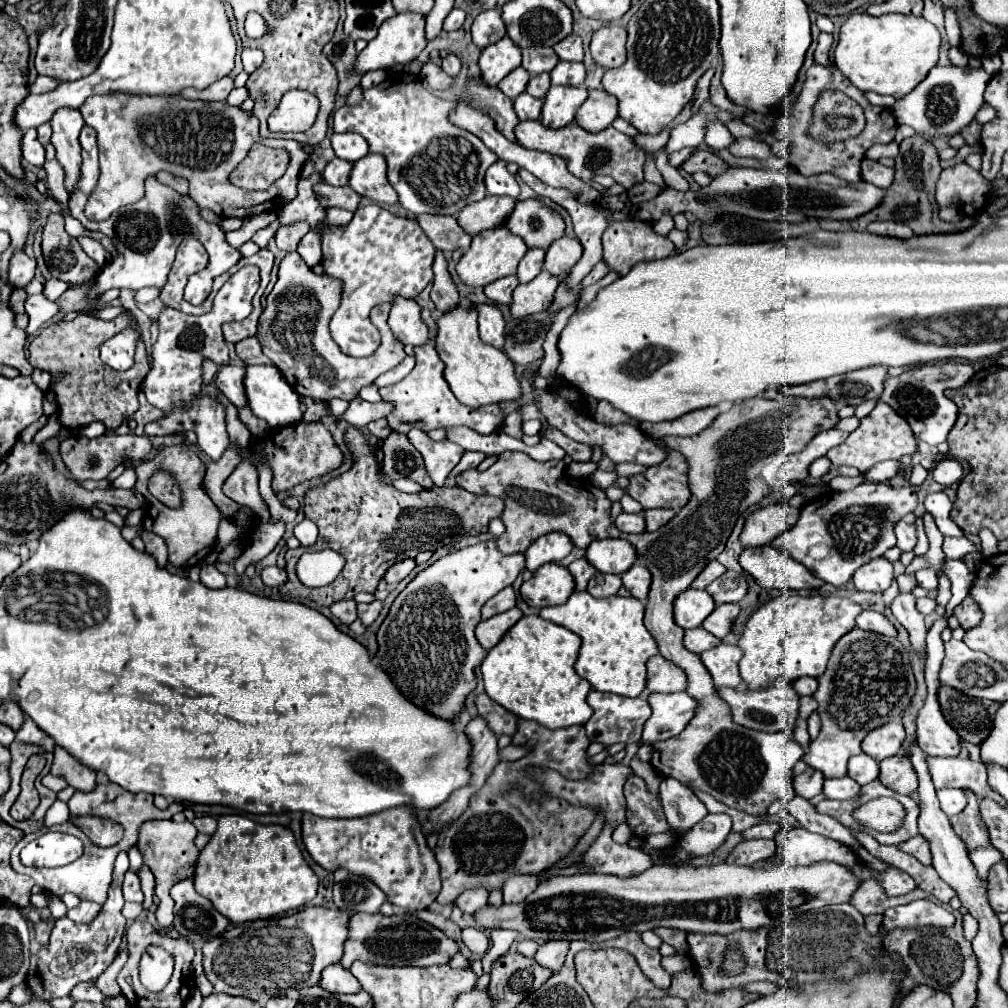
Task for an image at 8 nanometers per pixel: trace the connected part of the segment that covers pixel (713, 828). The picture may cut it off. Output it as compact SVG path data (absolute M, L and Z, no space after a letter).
M706 814L704 820L694 824L684 836L680 836L678 844L690 856L706 856L718 850L732 830L732 818L728 814Z

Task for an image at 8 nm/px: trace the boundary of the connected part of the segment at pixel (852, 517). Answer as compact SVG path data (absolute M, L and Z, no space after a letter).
M864 482L848 492L828 492L804 504L798 522L772 546L788 552L820 580L840 588L866 562L880 558L896 544L894 526L918 506L914 486L892 486L886 482Z

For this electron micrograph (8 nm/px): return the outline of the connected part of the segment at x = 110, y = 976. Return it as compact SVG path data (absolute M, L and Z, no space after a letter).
M122 950L120 954L118 954L118 958L114 960L114 964L94 982L94 986L102 992L102 994L112 994L112 996L116 996L116 988L118 988L118 982L116 982L116 974L118 974L118 970L122 968L122 964L126 962L126 952Z

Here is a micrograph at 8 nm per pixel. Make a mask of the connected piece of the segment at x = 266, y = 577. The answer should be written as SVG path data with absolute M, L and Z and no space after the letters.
M268 566L262 570L262 582L266 586L282 586L286 580L288 580L286 570L282 570L278 566Z

